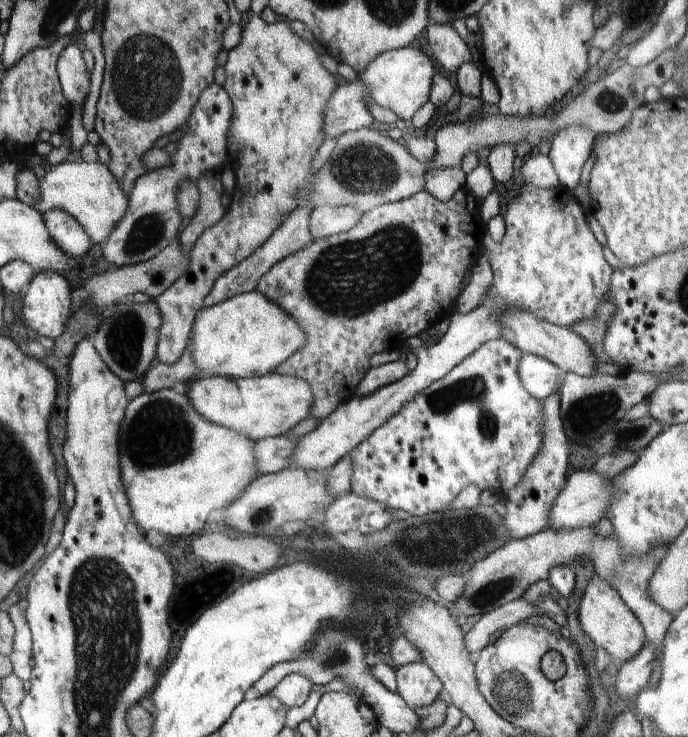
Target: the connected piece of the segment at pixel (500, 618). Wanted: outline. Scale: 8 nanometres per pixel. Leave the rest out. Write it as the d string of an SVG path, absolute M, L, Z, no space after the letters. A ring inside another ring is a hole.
M524 597L510 601L501 607L482 615L474 627L464 635L464 642L470 654L480 652L491 643L492 635L512 625L524 623L532 617L541 617L541 612Z

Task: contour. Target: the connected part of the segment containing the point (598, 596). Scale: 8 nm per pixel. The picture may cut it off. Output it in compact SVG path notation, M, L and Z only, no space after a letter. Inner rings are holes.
M594 574L586 585L582 600L578 607L578 616L582 630L590 640L610 653L613 661L623 663L632 660L642 650L647 638L634 613L626 606L615 588L608 581Z

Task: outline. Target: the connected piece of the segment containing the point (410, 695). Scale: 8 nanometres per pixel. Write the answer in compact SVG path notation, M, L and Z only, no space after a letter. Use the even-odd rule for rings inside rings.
M424 662L408 663L396 668L395 690L410 708L431 705L440 698L443 684Z

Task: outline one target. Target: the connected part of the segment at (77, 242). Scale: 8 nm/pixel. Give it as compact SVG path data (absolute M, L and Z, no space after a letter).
M50 209L41 215L53 242L67 256L80 258L92 248L93 242L84 227L65 210Z

